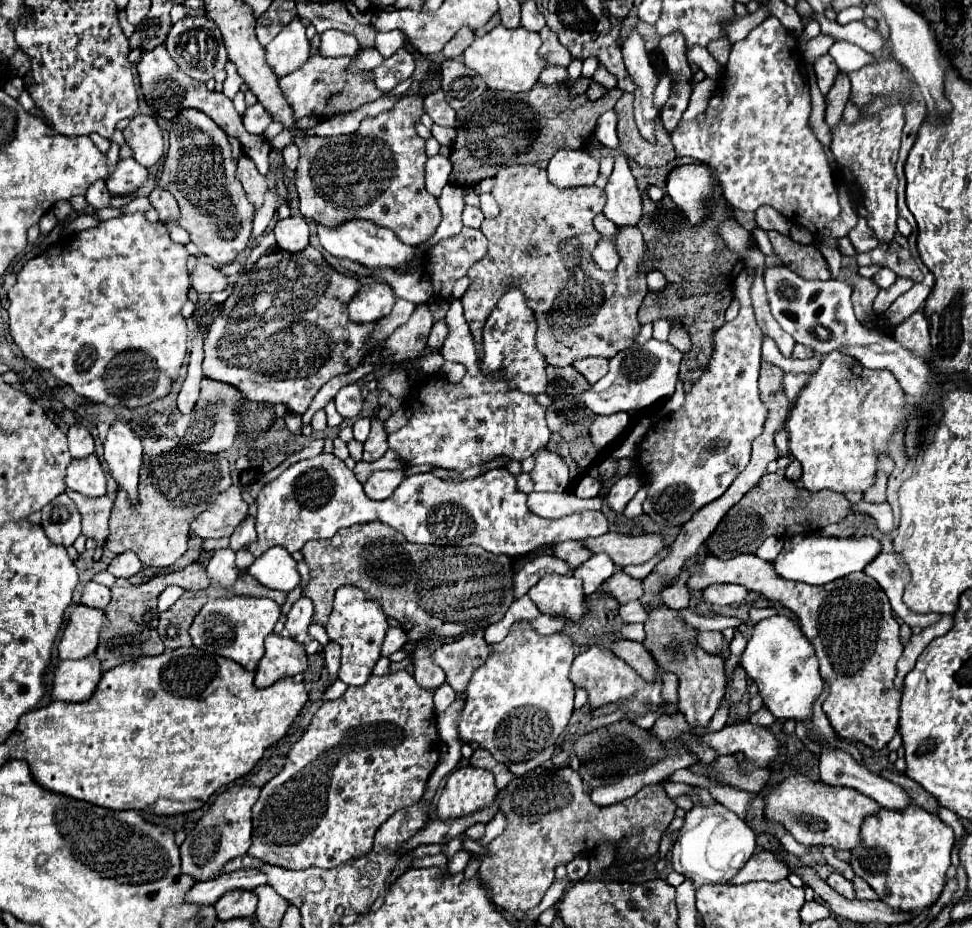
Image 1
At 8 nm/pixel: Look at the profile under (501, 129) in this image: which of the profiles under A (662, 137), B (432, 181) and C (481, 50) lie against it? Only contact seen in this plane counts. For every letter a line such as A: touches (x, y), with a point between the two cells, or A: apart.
A: touches (617, 100)
B: touches (451, 168)
C: touches (511, 90)

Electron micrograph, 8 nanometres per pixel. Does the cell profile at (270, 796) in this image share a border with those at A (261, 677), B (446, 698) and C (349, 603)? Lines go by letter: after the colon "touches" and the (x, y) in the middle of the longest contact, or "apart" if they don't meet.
A: apart
B: touches (433, 705)
C: touches (361, 684)

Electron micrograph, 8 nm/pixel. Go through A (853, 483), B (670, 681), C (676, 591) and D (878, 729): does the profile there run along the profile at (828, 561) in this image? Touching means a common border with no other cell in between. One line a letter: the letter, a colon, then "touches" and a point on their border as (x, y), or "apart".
A: apart
B: apart
C: apart
D: touches (807, 582)

